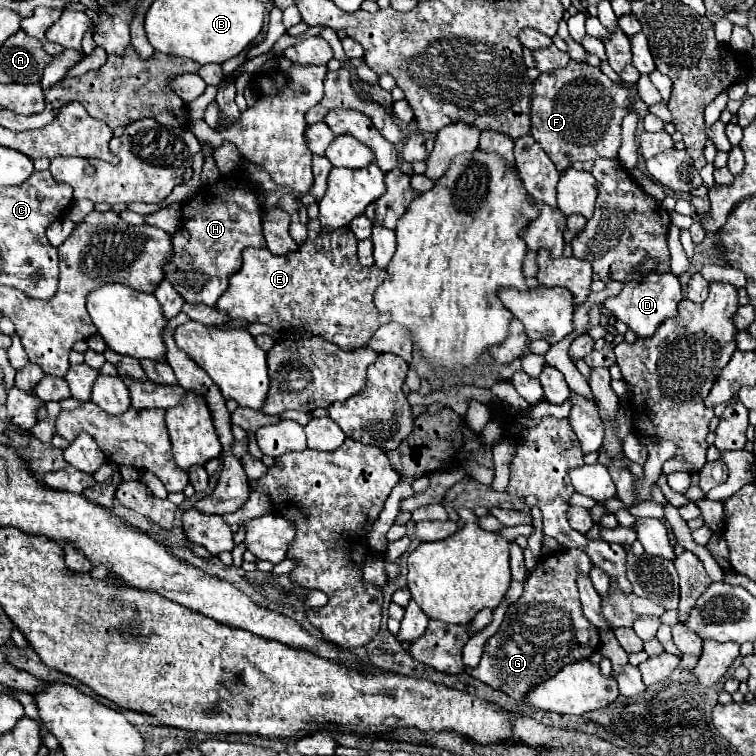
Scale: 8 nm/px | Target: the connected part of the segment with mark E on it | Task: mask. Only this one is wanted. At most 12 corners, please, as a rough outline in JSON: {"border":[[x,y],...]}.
{"border":[[348,227],[244,249],[216,307],[362,347],[390,323]]}

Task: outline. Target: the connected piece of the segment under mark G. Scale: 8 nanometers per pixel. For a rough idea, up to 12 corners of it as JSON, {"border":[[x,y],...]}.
{"border":[[540,559],[486,641],[474,679],[516,701],[598,649],[576,577]]}

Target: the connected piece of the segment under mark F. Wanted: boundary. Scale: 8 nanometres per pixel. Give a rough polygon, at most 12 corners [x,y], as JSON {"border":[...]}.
{"border":[[570,59],[532,83],[530,135],[562,173],[616,159],[648,107]]}

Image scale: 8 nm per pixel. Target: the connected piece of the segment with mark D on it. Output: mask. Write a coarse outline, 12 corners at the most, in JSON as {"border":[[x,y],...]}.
{"border":[[652,271],[604,301],[638,337],[676,315],[680,279]]}

